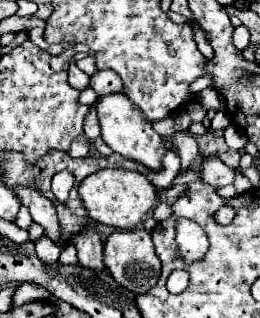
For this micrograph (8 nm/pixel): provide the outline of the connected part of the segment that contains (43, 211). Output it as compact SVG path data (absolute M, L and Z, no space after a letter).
M18 189L16 191L18 199L22 205L28 207L32 219L44 227L44 235L48 239L52 239L52 243L56 243L58 247L64 247L64 241L58 239L58 233L62 233L60 229L60 223L58 223L58 215L56 215L56 209L52 205L50 199L42 197L40 193L32 191L32 189Z

